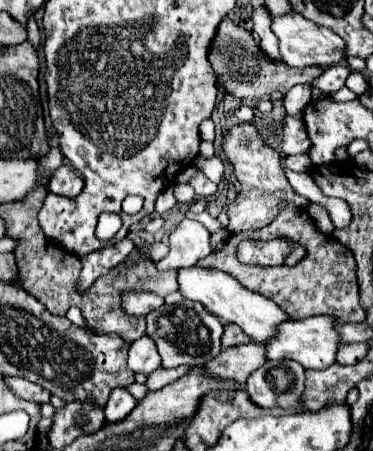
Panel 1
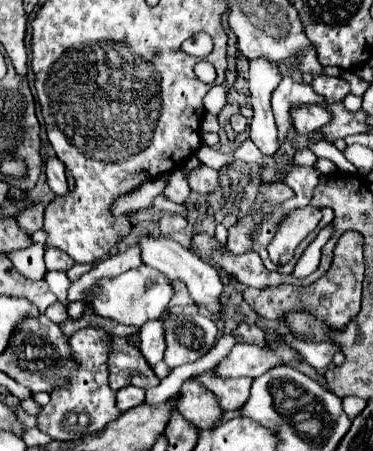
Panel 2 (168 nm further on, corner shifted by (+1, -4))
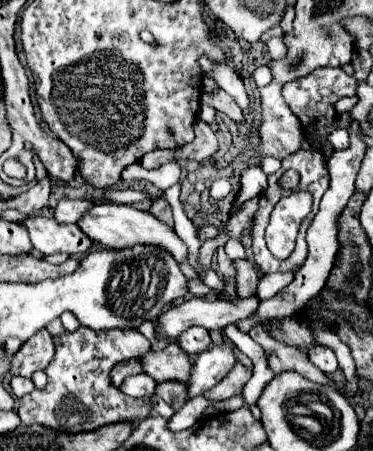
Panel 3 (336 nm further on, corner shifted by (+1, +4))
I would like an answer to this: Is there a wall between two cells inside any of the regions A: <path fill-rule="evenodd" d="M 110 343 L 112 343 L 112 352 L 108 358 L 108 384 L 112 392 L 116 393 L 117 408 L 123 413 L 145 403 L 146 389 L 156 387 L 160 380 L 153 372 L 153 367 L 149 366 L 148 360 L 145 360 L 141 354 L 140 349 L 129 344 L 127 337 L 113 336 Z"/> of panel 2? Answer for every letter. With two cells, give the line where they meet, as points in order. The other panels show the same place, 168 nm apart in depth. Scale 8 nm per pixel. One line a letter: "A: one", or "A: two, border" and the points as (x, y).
A: two, border (145, 389), (136, 385), (124, 385), (116, 393)

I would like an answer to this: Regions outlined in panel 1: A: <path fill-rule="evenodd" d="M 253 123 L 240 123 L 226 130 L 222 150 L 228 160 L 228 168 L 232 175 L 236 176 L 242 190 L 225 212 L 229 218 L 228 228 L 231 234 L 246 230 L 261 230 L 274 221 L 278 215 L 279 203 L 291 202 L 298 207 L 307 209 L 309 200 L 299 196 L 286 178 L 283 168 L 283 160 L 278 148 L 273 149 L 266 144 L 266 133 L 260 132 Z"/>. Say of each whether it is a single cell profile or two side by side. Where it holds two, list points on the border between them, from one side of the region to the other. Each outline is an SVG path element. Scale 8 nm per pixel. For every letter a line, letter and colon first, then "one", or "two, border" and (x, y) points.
A: one

